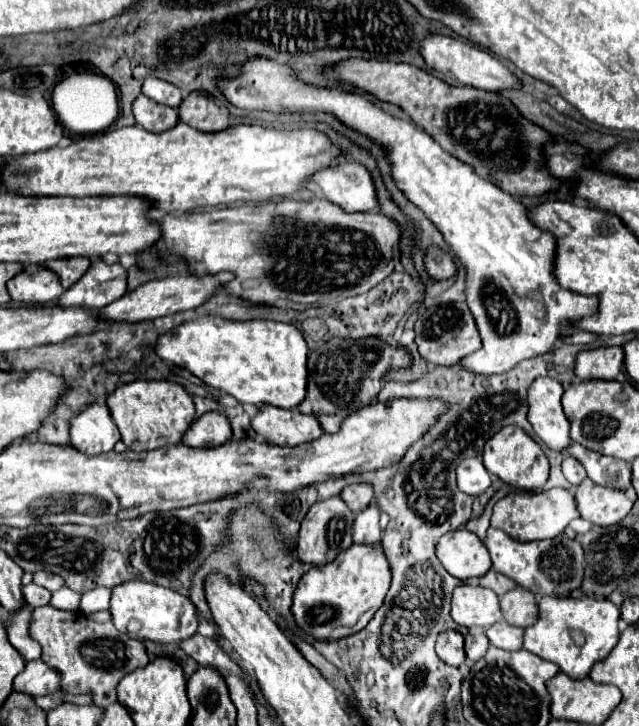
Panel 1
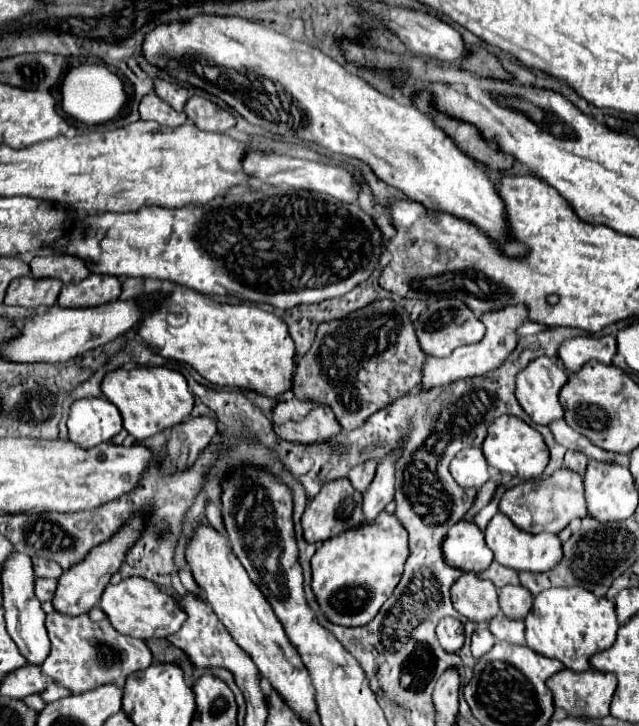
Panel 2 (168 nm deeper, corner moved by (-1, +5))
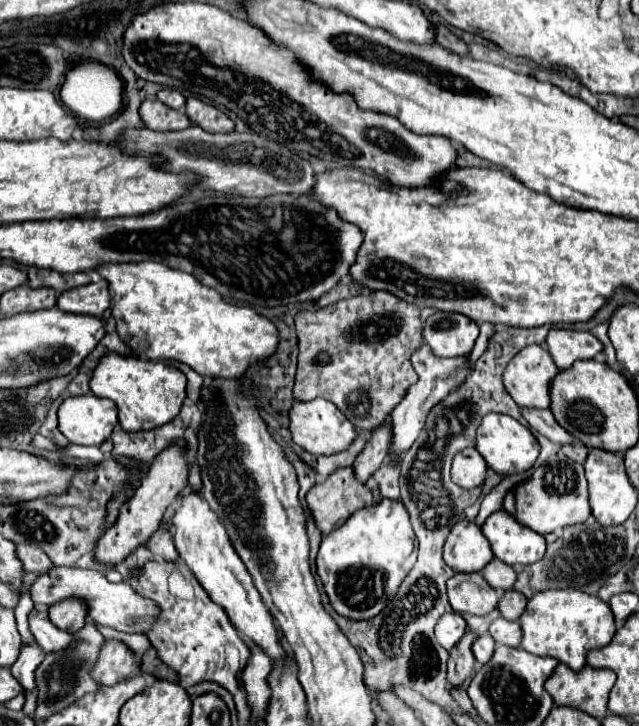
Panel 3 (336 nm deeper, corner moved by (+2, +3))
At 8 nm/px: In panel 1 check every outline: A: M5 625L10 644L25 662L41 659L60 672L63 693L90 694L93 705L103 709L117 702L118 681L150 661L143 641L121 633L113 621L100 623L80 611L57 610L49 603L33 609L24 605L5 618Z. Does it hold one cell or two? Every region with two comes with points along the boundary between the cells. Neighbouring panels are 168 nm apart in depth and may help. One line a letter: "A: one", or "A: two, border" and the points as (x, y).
A: two, border (31, 609), (28, 619), (28, 632), (40, 647), (41, 658)

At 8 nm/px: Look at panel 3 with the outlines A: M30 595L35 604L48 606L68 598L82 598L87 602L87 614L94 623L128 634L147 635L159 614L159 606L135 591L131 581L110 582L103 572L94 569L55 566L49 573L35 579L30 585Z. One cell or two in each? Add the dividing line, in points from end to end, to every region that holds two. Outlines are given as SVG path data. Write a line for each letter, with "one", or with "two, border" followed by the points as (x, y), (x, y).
A: one

